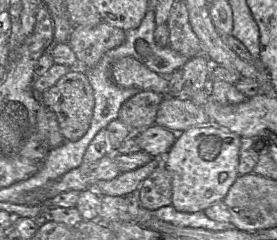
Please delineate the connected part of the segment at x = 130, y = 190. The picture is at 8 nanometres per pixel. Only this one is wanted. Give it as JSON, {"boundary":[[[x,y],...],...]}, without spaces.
{"boundary":[[[153,158],[146,165],[132,171],[120,173],[111,180],[98,181],[93,190],[105,196],[130,196],[134,194],[139,184],[146,179],[161,163],[163,159]]]}

